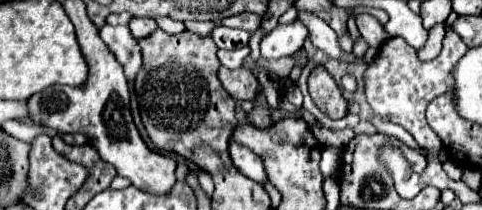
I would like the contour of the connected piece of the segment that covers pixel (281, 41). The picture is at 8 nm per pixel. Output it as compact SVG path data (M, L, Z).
M295 19L289 25L279 25L273 33L269 31L261 39L261 57L265 59L289 57L303 47L305 37L307 37L305 25L299 19Z

